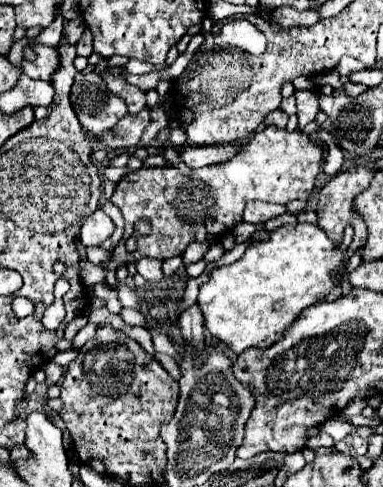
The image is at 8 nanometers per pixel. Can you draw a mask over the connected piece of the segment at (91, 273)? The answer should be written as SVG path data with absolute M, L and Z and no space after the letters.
M79 262L81 266L79 266L79 276L81 276L81 280L87 284L87 286L91 286L91 284L97 284L97 282L103 282L103 276L105 276L105 268L101 268L101 266L95 266L95 264L91 264L91 262Z

